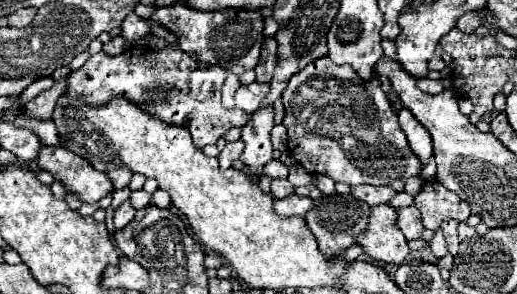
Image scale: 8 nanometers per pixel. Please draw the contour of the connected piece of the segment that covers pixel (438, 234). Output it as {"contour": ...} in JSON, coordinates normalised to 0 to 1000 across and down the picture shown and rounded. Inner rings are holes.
{"contour":[[[855,779],[839,786],[839,806],[836,806],[836,820],[832,820],[832,854],[836,854],[847,881],[859,874],[859,867],[867,861],[867,847],[863,847],[863,820],[859,820],[859,799],[855,799]]]}

